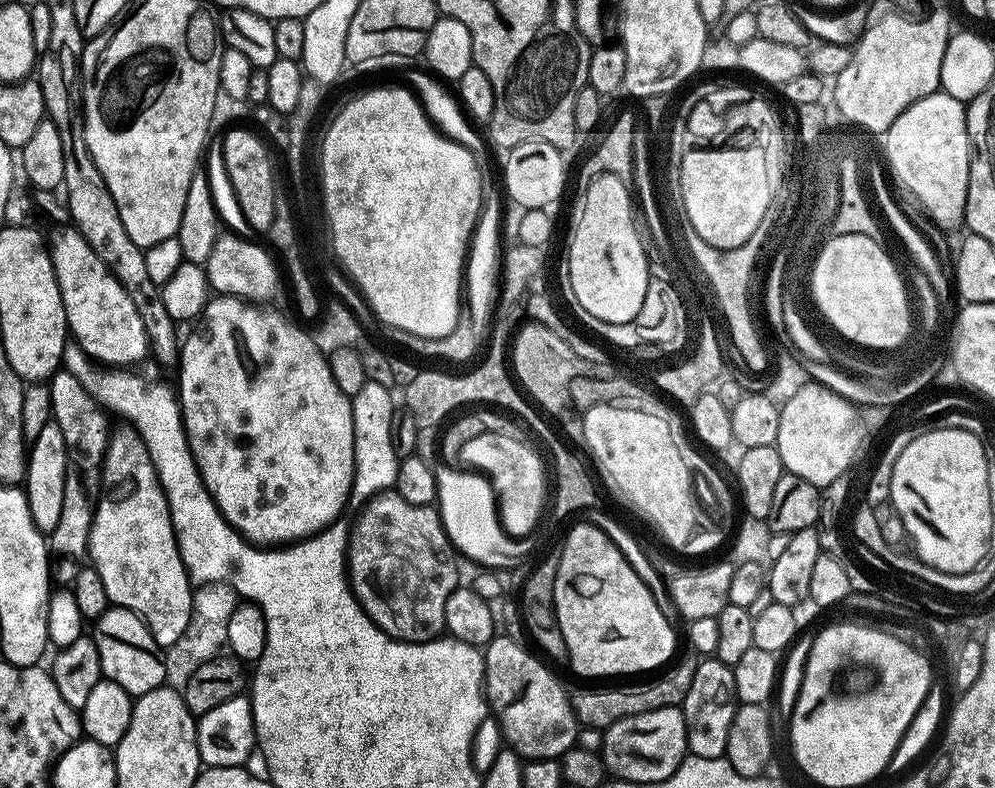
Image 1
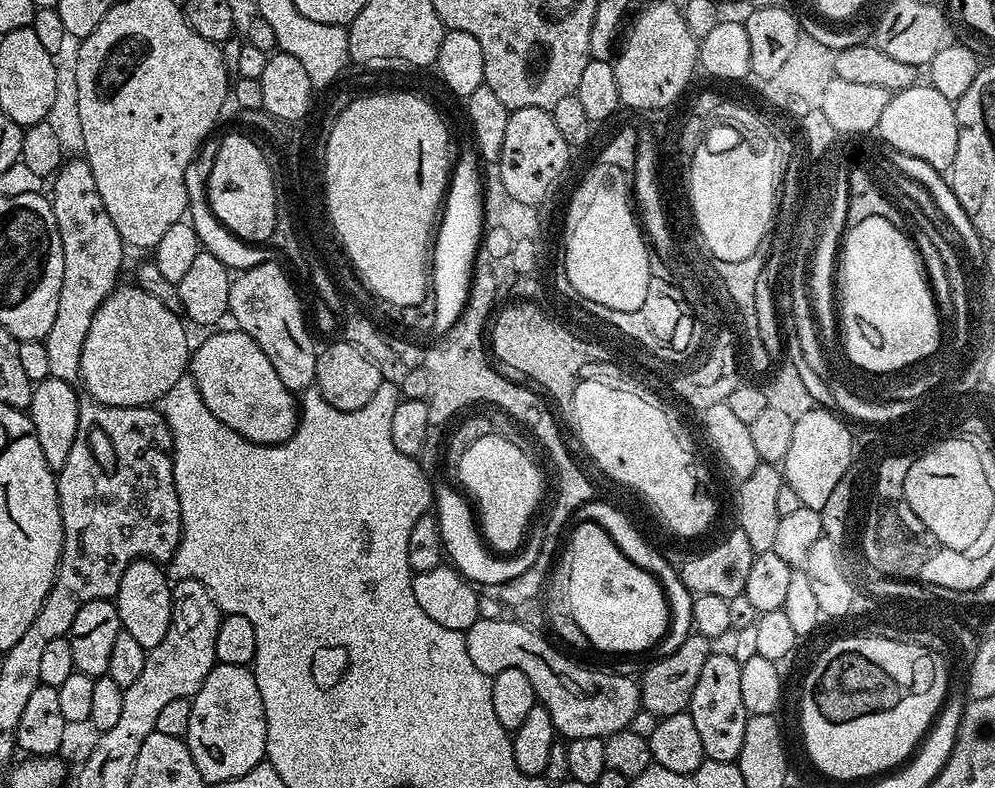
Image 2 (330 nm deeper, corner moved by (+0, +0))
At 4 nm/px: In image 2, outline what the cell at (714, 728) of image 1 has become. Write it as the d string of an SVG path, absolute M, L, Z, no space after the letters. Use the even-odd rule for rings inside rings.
M713 651L702 666L702 674L694 686L694 694L688 703L689 714L694 718L694 727L702 737L705 757L714 762L731 764L739 761L742 738L746 734L746 722L750 713L742 706L742 674L739 662L727 651Z

